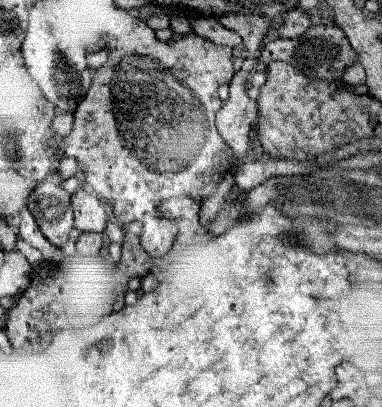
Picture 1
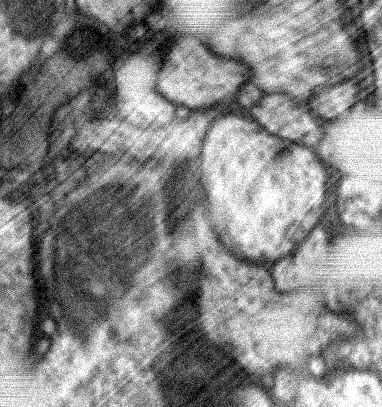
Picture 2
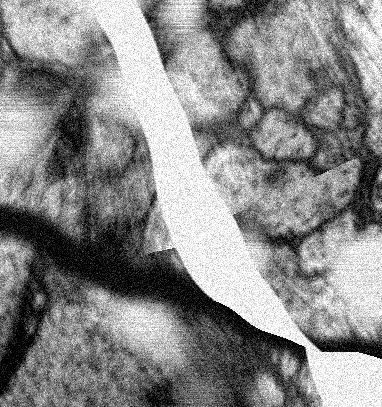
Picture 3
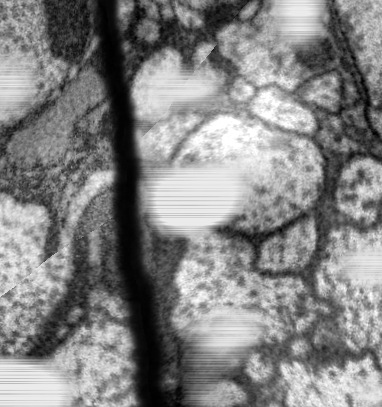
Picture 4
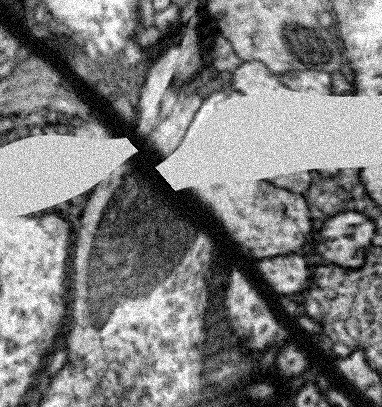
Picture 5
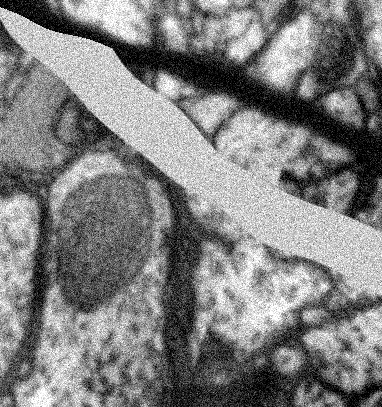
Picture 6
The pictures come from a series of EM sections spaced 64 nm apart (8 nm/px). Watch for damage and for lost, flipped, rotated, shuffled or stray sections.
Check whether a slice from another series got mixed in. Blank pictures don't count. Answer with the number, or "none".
1

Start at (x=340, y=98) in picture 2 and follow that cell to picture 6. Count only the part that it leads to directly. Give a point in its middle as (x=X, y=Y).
(x=342, y=107)

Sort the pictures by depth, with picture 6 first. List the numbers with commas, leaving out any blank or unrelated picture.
6, 5, 4, 3, 2

